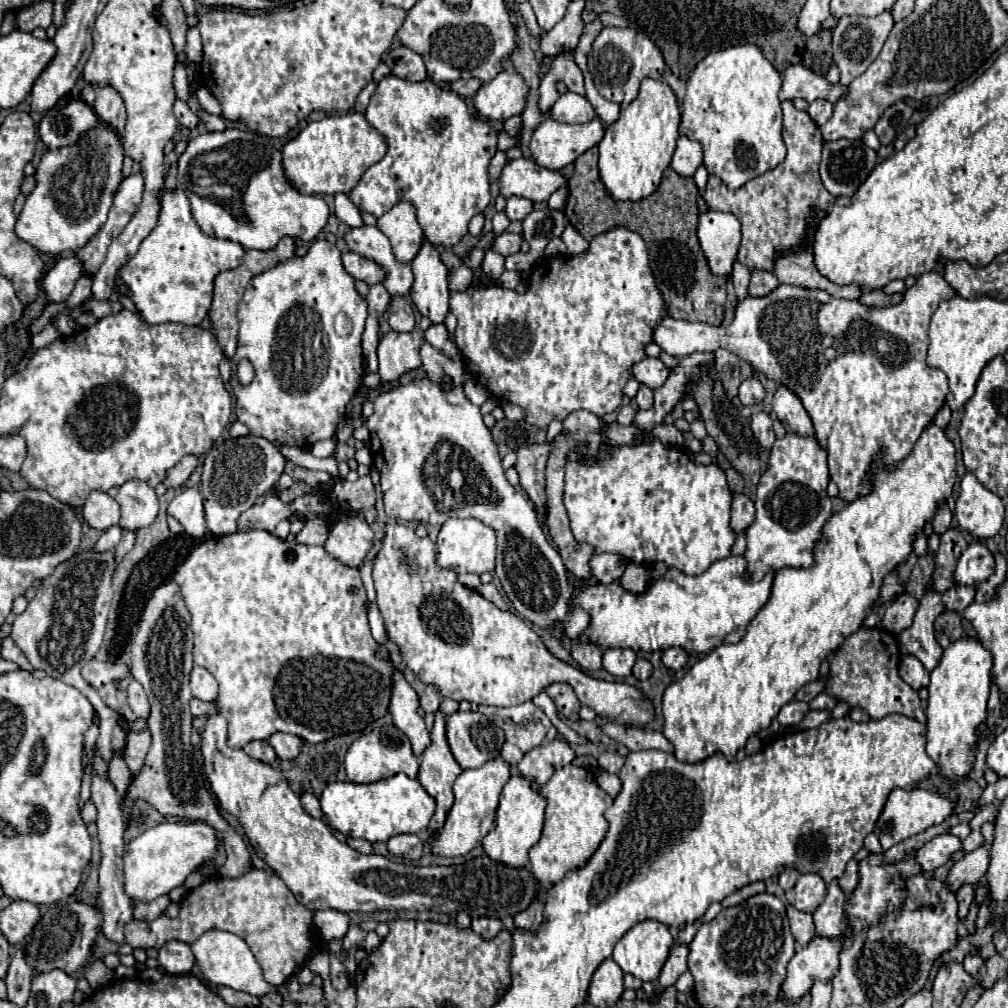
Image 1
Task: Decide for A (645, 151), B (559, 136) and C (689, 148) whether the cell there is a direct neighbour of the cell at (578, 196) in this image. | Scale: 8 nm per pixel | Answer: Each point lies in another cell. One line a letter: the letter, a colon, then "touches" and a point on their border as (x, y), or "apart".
A: touches (628, 199)
B: touches (583, 152)
C: touches (679, 174)

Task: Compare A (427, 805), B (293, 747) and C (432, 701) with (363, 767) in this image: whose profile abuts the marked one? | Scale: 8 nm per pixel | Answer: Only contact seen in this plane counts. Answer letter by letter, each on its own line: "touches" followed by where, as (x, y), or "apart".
A: touches (382, 778)
B: apart
C: apart

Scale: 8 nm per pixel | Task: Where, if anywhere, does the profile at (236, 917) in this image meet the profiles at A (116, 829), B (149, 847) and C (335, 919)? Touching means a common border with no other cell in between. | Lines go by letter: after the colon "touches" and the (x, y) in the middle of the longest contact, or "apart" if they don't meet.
A: touches (127, 922)
B: touches (150, 899)
C: touches (313, 928)

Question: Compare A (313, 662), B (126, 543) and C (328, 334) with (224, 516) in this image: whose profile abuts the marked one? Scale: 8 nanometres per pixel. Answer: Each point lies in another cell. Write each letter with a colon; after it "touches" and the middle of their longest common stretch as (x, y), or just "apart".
A: touches (223, 534)
B: apart
C: touches (265, 438)

